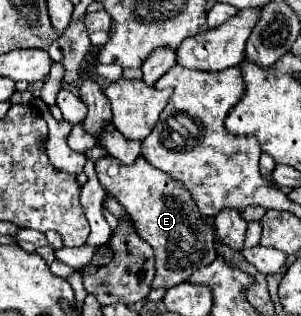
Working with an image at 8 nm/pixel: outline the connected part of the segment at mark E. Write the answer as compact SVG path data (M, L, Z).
M110 156L98 158L96 176L102 188L126 208L136 224L138 234L154 248L156 278L152 288L172 288L182 280L188 280L192 272L216 258L214 228L206 224L206 218L202 218L192 194L184 188L182 182L150 166L144 156L140 156L132 166L120 164Z

